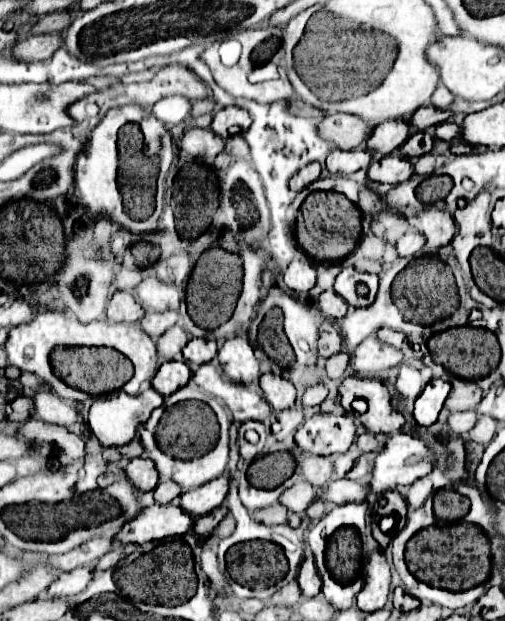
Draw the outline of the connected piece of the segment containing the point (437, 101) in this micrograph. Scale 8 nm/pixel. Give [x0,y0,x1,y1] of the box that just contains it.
[431,85,453,109]

